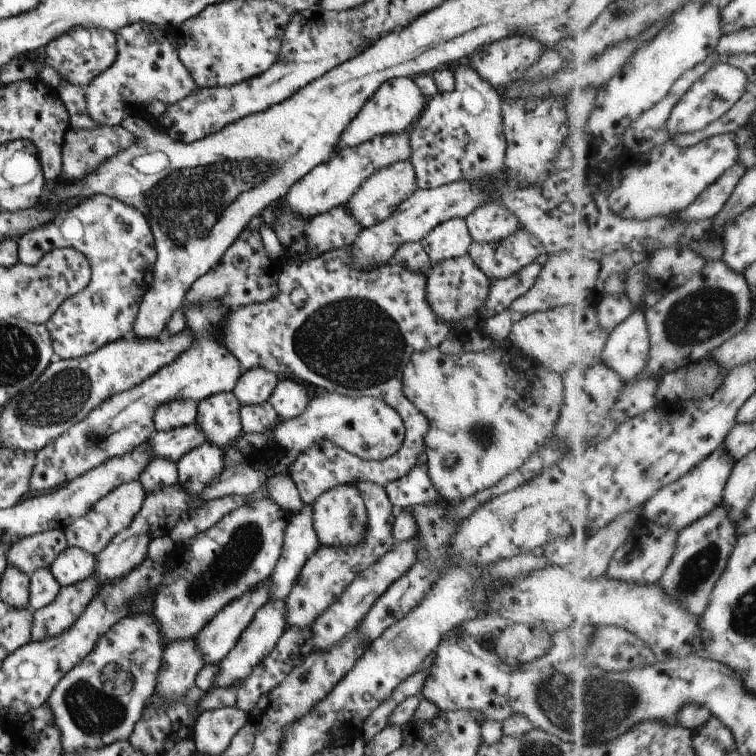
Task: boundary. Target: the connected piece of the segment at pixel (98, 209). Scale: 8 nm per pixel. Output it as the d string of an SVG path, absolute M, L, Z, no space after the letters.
M101 194L83 199L70 210L62 210L48 224L26 232L18 239L19 262L26 266L36 266L44 254L55 248L64 247L75 248L86 255L91 266L91 279L82 292L62 302L58 310L52 314L52 318L45 322L52 338L55 359L62 360L82 358L118 338L129 337L132 334L139 304L142 302L141 298L152 286L154 280L157 258L154 235L144 214L136 210L134 206L122 204L114 198Z

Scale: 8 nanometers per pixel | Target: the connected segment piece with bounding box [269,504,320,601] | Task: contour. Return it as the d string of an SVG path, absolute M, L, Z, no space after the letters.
M304 504L304 508L289 516L284 533L282 554L270 574L270 599L286 601L300 574L306 560L320 546L312 520L312 505Z

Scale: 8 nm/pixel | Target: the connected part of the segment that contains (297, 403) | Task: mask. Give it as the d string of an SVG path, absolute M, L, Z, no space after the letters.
M283 379L278 381L268 401L279 414L279 418L290 420L304 412L309 400L304 384Z

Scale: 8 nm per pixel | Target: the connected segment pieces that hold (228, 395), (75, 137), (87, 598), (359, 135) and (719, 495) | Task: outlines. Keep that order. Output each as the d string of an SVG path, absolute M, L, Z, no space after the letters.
M233 391L218 392L197 403L195 422L204 432L206 441L224 450L243 432L240 409L241 404Z
M121 124L118 126L94 126L90 130L70 130L66 131L64 146L62 146L62 174L59 180L76 182L82 180L86 174L94 172L104 160L110 156L116 156L120 150L130 148L136 142L133 132L128 132Z
M96 574L78 584L61 587L58 596L50 604L34 610L31 640L40 642L56 638L72 628L100 589Z
M396 77L384 82L380 88L366 101L362 110L348 124L338 140L337 151L346 146L358 146L362 142L372 140L374 136L384 134L400 134L409 129L415 120L422 114L429 98L422 95L412 77Z
M722 446L716 453L706 458L697 468L694 468L690 474L684 478L662 488L648 504L645 506L645 518L651 519L672 529L683 531L692 526L694 522L698 522L700 518L709 516L723 504L725 499L725 490L729 485L730 477L734 472L734 468L738 464L738 460L728 452L726 446Z

